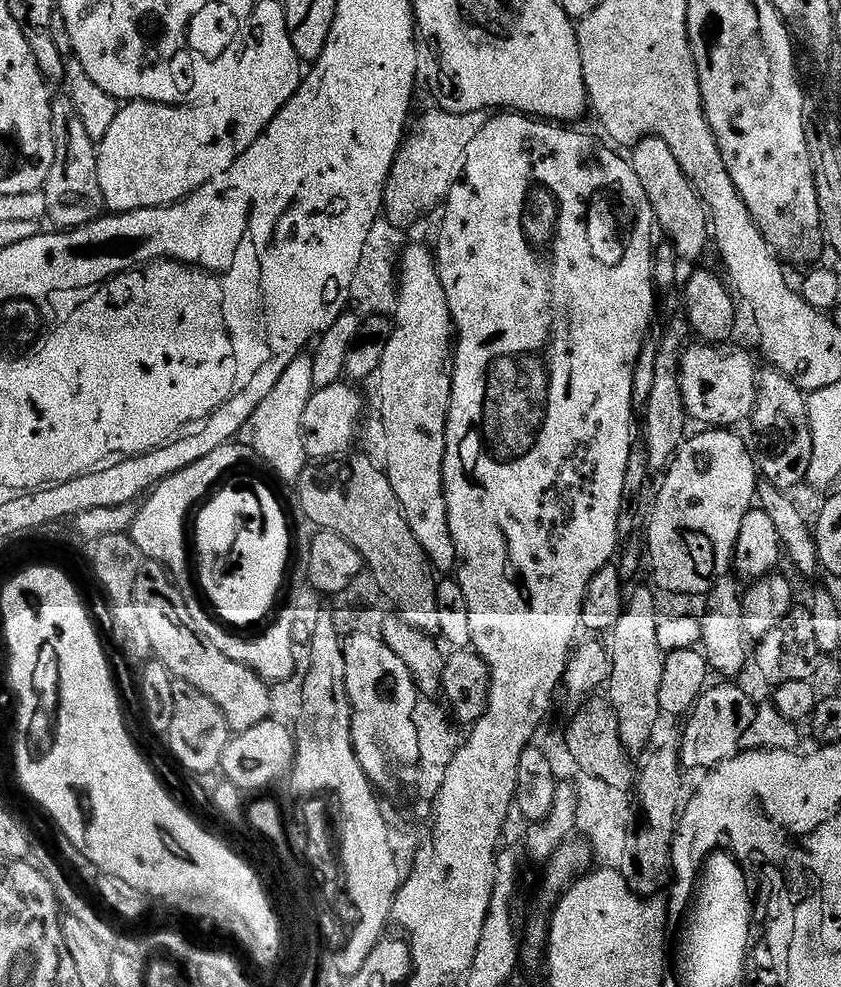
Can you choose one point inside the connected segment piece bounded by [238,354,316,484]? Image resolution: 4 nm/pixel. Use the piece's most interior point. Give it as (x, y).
(276, 429)

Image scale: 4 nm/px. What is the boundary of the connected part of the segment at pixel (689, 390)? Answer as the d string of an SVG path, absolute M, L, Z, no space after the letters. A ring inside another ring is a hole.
M696 342L685 347L680 357L680 389L684 409L700 426L715 426L728 430L732 424L740 424L751 417L756 409L756 378L758 367L744 348L735 348L735 343L705 344Z

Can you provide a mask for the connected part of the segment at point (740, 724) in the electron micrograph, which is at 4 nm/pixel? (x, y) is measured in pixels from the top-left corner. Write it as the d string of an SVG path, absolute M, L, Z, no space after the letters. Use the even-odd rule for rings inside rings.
M734 682L720 683L724 684L705 689L685 721L682 742L678 744L683 769L711 770L722 761L731 760L739 753L742 736L755 718L757 705L748 698L745 690Z

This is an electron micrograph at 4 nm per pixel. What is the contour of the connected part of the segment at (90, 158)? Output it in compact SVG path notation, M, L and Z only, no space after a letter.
M68 94L57 95L52 102L52 133L56 139L54 166L43 186L46 200L47 219L53 220L60 230L86 228L105 215L102 186L98 182L97 141L92 140L82 124L79 111L75 109L72 97Z

